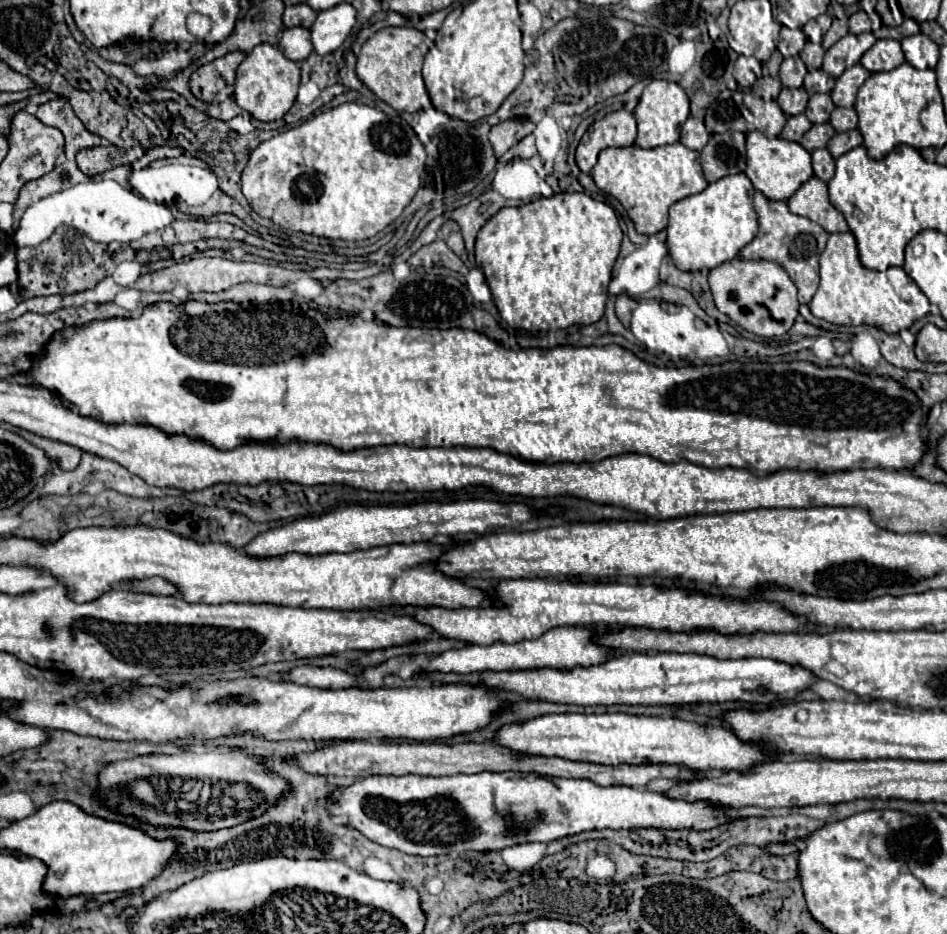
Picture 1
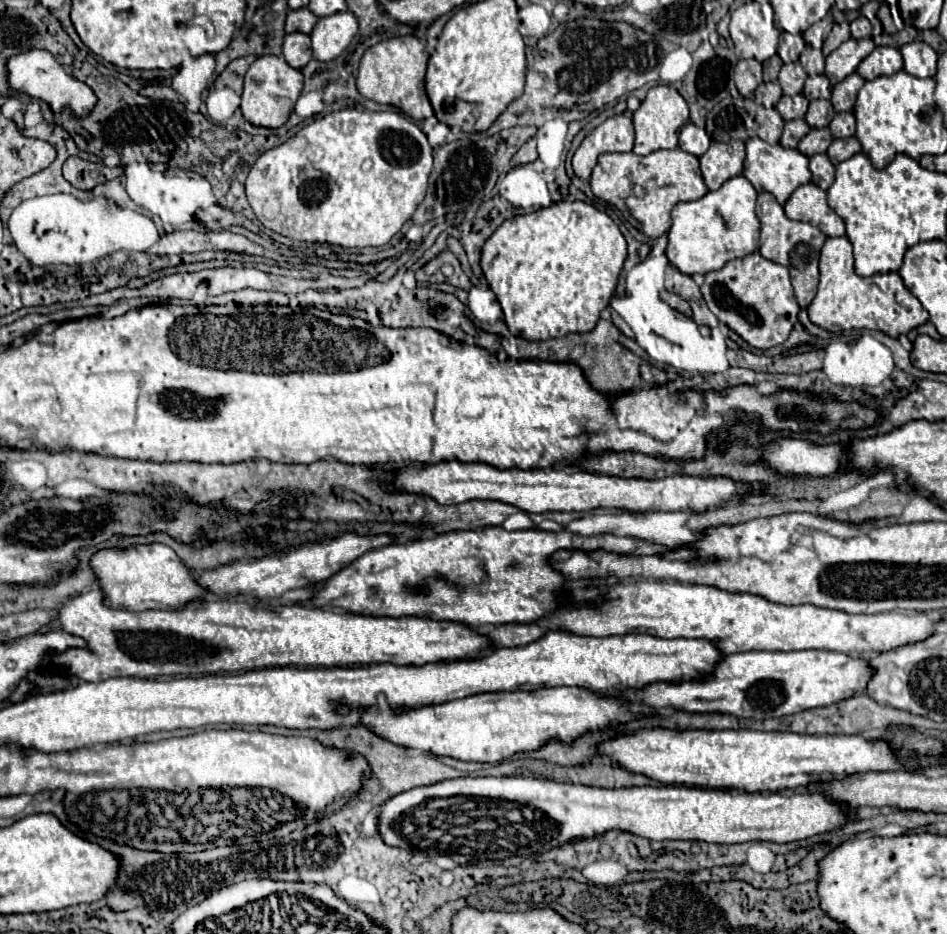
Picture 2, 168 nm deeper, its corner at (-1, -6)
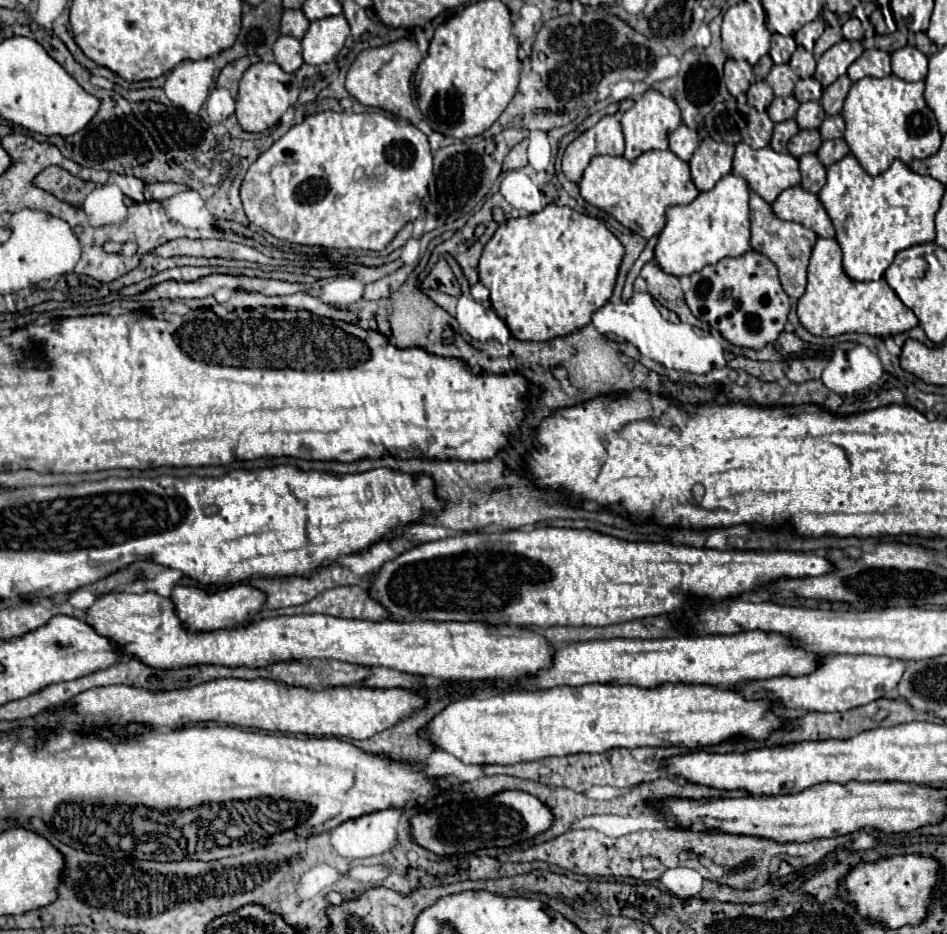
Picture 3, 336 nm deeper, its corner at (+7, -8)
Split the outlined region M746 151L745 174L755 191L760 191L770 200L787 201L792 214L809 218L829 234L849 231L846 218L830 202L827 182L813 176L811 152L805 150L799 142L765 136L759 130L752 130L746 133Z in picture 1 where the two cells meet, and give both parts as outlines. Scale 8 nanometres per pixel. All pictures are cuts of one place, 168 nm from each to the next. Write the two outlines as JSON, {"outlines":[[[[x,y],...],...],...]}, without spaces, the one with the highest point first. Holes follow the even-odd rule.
{"outlines":[[[[759,130],[746,133],[747,168],[746,176],[755,191],[774,201],[787,201],[800,186],[814,174],[811,152],[805,150],[799,142],[785,140],[782,137],[769,137]]],[[[817,176],[804,182],[787,203],[792,214],[809,218],[829,234],[849,231],[846,218],[830,202],[827,182]]]]}

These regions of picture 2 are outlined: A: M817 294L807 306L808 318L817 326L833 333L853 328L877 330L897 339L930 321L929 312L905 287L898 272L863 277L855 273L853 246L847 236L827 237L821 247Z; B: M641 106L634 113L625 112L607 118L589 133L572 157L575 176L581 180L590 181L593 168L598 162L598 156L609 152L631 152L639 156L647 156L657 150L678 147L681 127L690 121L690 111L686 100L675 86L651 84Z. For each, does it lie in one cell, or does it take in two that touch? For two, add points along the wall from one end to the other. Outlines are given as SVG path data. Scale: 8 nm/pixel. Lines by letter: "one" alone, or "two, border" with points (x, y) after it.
A: one
B: two, border (631, 114), (634, 132), (632, 150)

